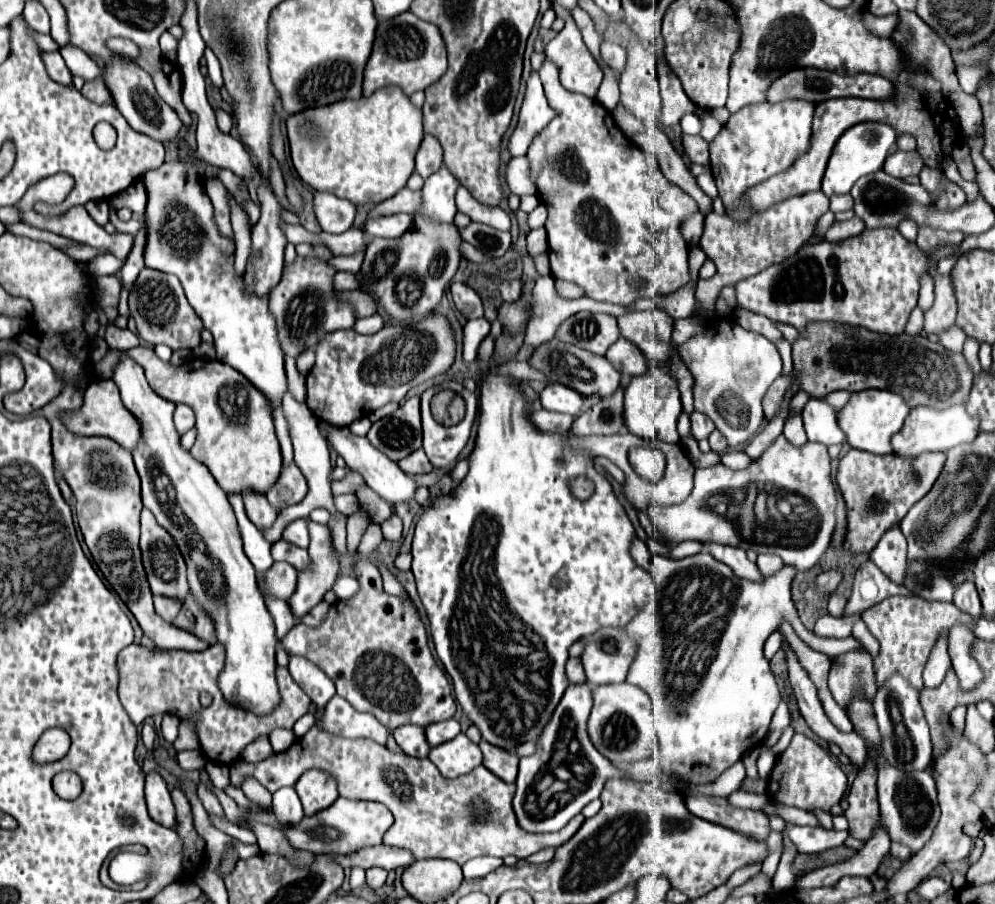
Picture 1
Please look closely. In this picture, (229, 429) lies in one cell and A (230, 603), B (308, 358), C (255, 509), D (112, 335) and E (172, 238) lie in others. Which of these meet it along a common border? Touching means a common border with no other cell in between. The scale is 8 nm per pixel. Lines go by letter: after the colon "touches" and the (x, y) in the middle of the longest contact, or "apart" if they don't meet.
A: touches (147, 379)
B: apart
C: touches (252, 488)
D: touches (133, 347)
E: touches (246, 379)

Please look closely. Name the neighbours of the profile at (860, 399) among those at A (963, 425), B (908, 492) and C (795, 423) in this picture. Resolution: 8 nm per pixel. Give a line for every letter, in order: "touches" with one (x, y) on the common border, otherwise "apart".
A: touches (899, 431)
B: touches (870, 452)
C: apart

